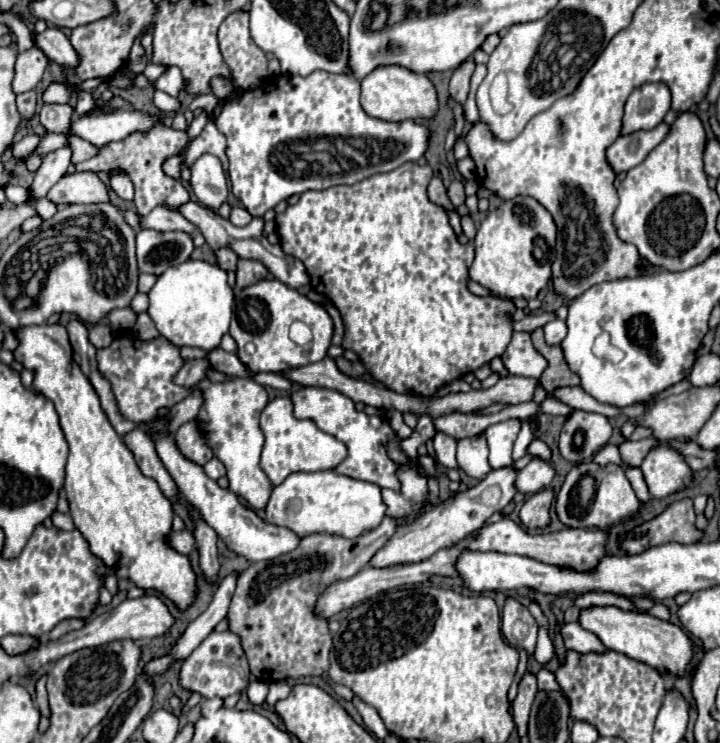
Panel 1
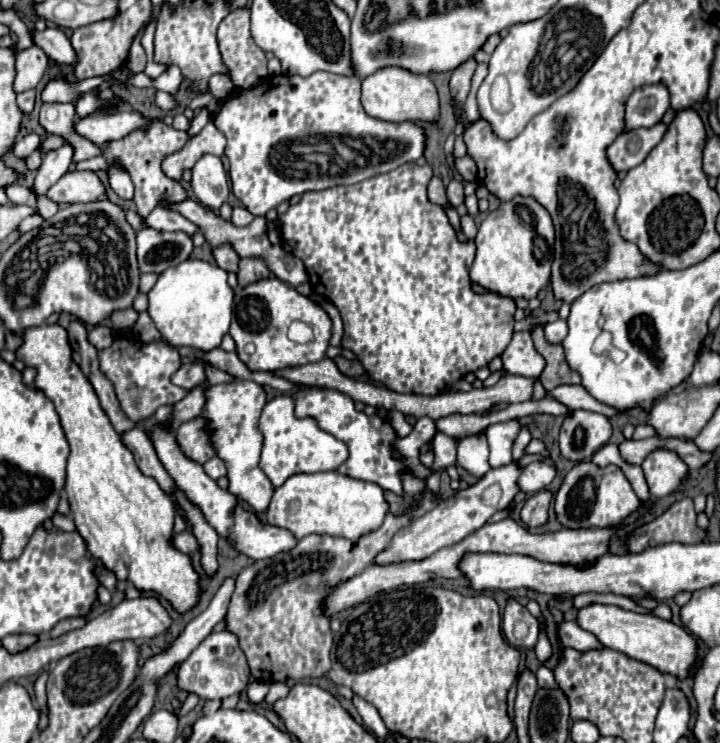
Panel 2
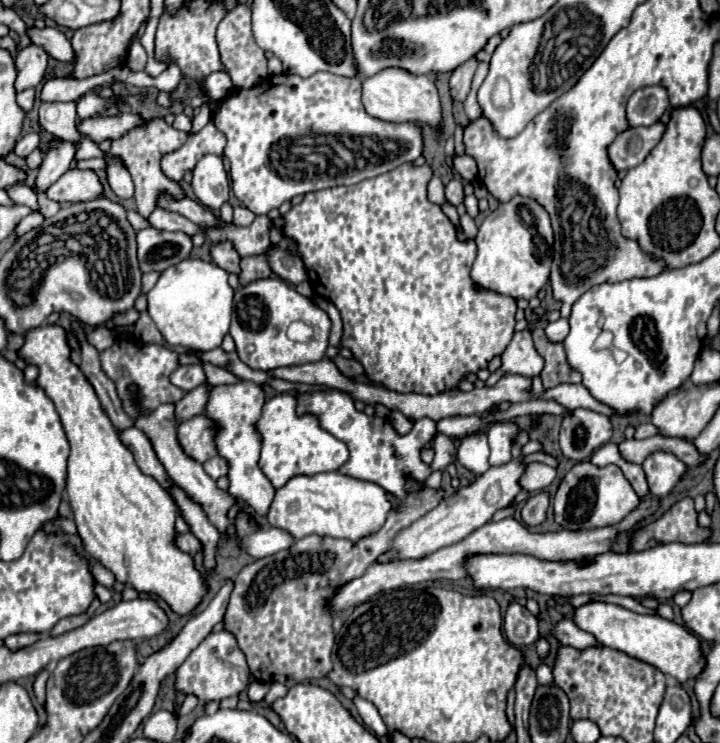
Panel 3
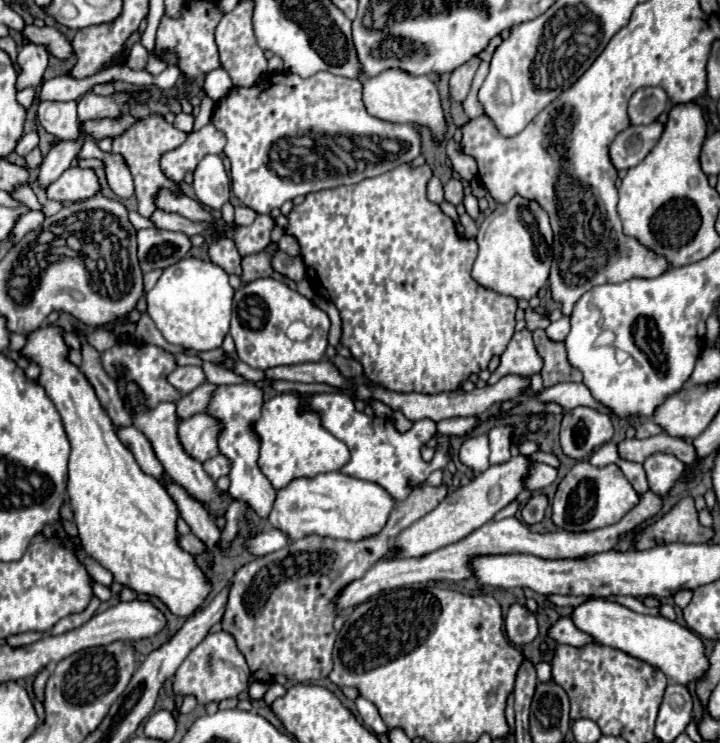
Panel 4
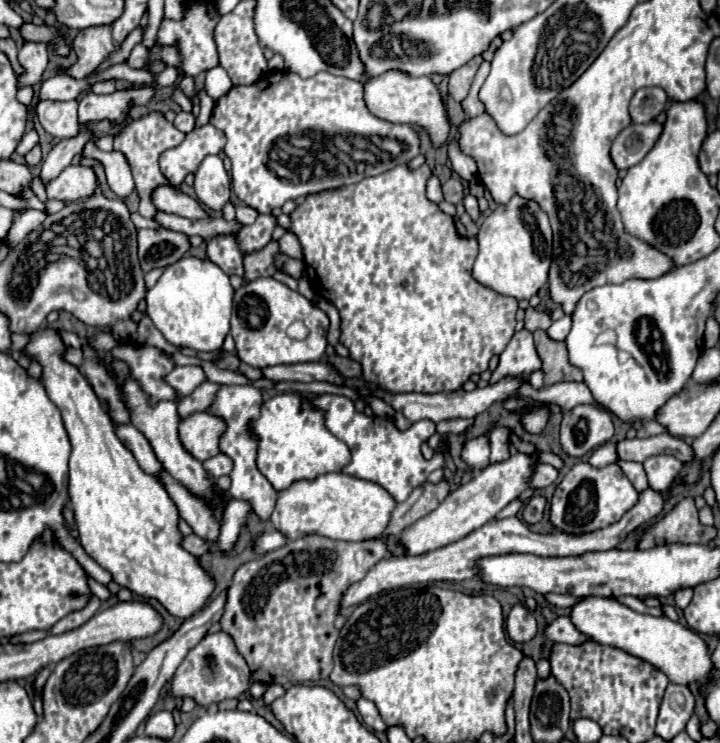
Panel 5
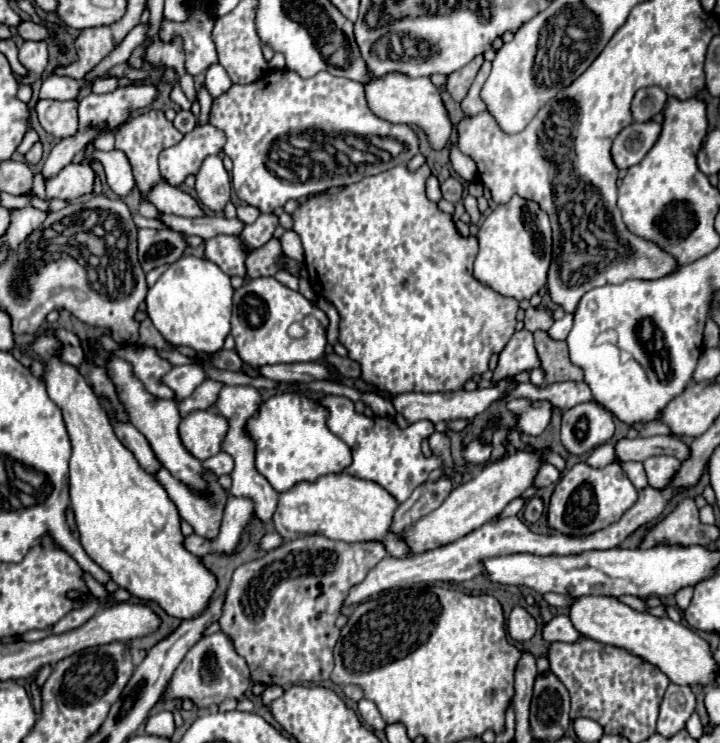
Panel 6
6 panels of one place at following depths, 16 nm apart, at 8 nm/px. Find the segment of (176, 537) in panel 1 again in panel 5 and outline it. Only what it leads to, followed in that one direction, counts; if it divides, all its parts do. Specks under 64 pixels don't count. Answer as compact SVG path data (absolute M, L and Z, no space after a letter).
M188 534L188 536L182 536L182 548L186 550L186 552L190 552L190 554L194 554L194 556L202 556L202 554L206 554L206 552L210 552L210 546L202 540L202 538L198 538L196 534Z

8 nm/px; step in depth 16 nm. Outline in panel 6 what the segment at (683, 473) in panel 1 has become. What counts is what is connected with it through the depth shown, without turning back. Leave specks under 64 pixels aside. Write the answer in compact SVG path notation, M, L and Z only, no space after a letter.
M650 456L644 462L648 484L656 490L664 490L680 470L680 460L674 456Z

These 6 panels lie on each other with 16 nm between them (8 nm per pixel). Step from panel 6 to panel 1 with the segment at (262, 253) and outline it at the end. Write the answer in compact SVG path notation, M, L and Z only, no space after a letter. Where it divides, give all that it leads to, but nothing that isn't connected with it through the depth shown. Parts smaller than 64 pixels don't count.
M238 260L236 288L248 288L248 286L260 282L266 276L268 276L268 270L266 270L264 264L260 264L256 260Z

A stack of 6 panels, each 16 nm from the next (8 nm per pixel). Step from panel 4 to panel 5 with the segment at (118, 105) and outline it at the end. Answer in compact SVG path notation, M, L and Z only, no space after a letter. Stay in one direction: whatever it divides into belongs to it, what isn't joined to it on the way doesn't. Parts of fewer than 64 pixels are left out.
M136 88L136 90L118 90L108 96L98 96L94 92L84 94L78 100L78 120L80 126L86 122L98 122L98 120L112 120L118 122L126 116L126 110L130 106L144 106L152 98L152 88Z

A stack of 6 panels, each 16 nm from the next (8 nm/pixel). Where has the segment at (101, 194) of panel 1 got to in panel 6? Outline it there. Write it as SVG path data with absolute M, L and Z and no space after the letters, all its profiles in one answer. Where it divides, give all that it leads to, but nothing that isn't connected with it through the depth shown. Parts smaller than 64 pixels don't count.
M68 164L60 172L60 176L48 180L46 194L48 198L60 198L60 200L76 200L80 196L86 196L94 190L94 170L84 164Z

